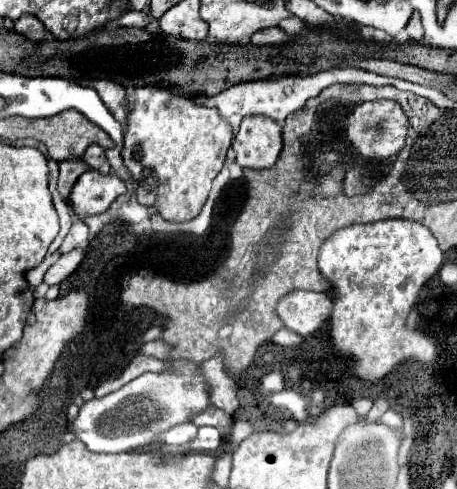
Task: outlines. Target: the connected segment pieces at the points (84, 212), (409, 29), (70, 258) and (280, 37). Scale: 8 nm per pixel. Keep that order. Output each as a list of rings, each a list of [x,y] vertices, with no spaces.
[[[86,171],[74,185],[70,195],[70,207],[84,219],[88,215],[104,213],[118,195],[126,193],[124,181],[116,173],[102,175],[98,171]]]
[[[414,13],[414,15],[410,17],[410,21],[408,21],[408,25],[406,25],[406,35],[408,35],[410,41],[416,41],[416,43],[422,39],[424,31],[422,31],[422,23],[420,23],[420,15],[418,15],[418,13]]]
[[[72,249],[72,251],[64,253],[64,255],[46,271],[44,281],[46,281],[48,285],[62,283],[68,275],[72,275],[72,273],[78,269],[78,265],[82,263],[82,259],[84,259],[84,249]]]
[[[272,27],[272,29],[264,29],[260,33],[252,35],[252,43],[254,45],[286,45],[290,41],[290,35],[286,35],[282,29]]]

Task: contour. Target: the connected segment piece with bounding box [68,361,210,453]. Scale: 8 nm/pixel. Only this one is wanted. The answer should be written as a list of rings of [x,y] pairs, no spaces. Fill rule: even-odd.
[[[170,361],[170,365],[172,369],[166,373],[144,373],[134,381],[130,381],[128,385],[124,385],[122,389],[102,399],[94,397],[90,401],[84,401],[78,415],[72,421],[68,421],[68,431],[72,431],[94,453],[124,453],[124,451],[136,451],[150,443],[156,443],[164,429],[190,421],[190,415],[200,413],[210,405],[208,387],[200,375],[200,367],[188,361]]]

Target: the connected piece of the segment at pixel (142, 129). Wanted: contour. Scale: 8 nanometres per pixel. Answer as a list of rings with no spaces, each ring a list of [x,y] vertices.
[[[134,89],[136,101],[128,115],[122,159],[136,181],[140,205],[154,207],[166,221],[190,221],[200,215],[212,181],[222,171],[234,133],[216,109],[176,97],[166,89]]]

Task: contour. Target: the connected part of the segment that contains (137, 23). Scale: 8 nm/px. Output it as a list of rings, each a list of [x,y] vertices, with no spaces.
[[[129,11],[123,14],[120,18],[100,26],[100,29],[105,28],[112,23],[117,24],[119,27],[137,27],[143,29],[152,21],[153,19],[150,17],[148,11]]]

